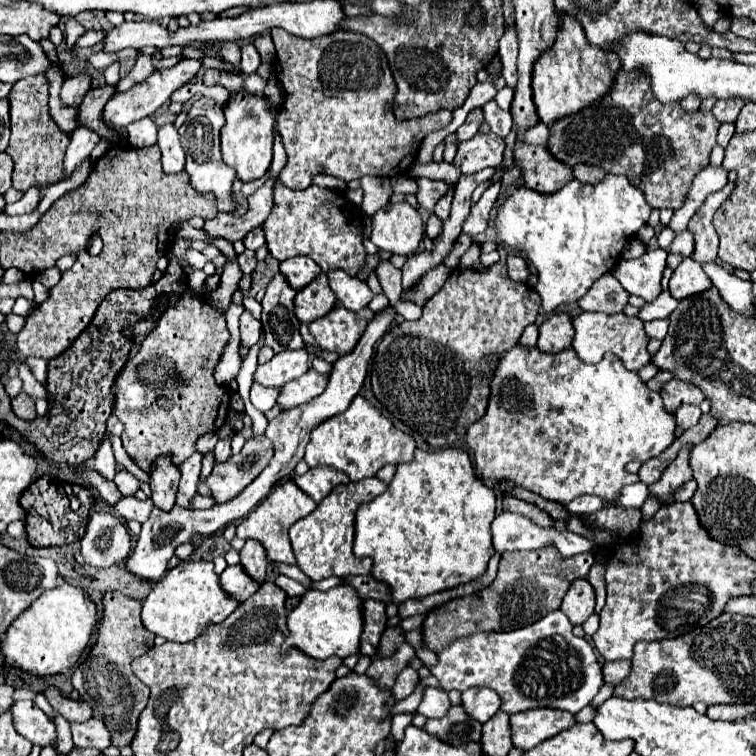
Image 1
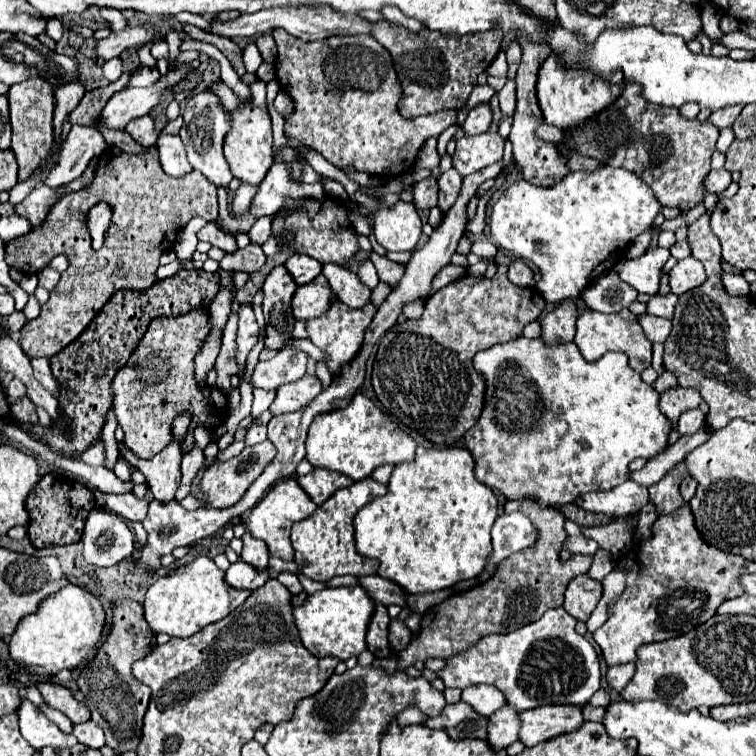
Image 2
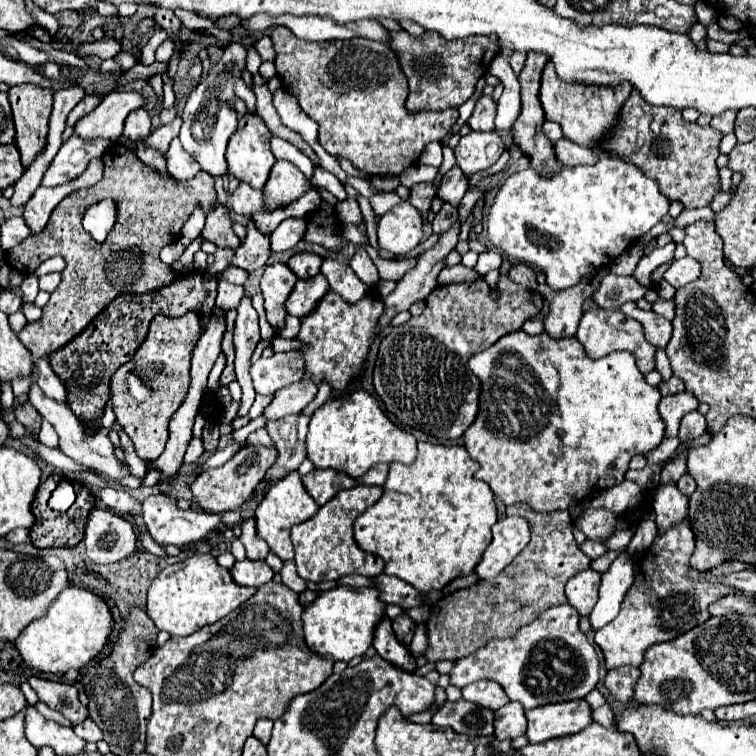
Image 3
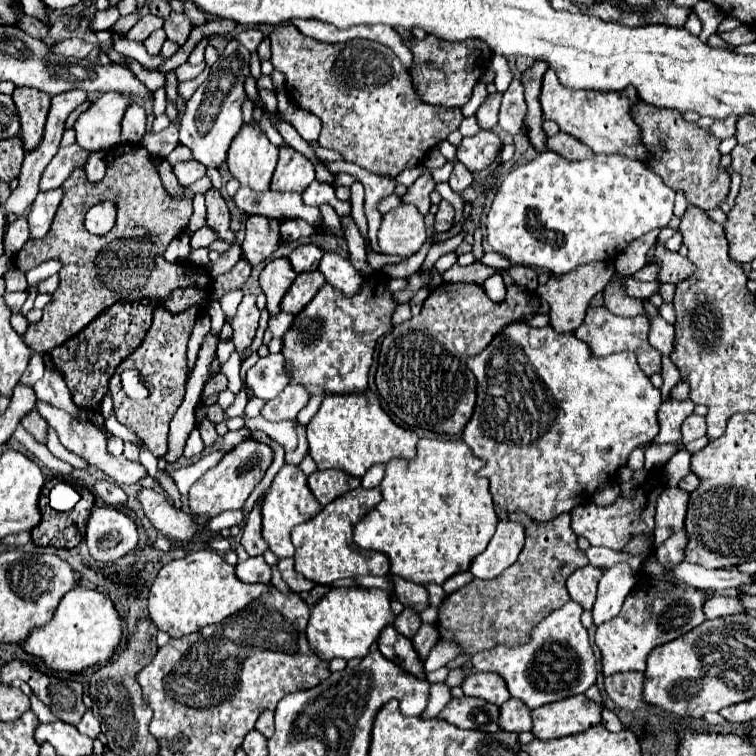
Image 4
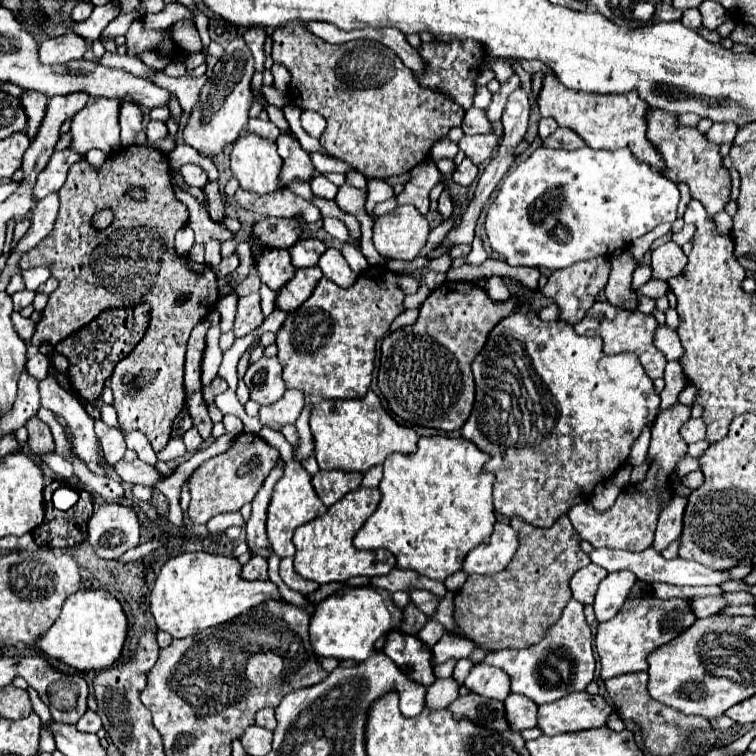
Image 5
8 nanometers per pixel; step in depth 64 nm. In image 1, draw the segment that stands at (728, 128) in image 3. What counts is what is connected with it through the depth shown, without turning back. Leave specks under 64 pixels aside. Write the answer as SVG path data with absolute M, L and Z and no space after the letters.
M716 102L714 108L712 108L712 114L714 118L720 122L720 124L728 124L728 122L736 122L742 106L746 102Z

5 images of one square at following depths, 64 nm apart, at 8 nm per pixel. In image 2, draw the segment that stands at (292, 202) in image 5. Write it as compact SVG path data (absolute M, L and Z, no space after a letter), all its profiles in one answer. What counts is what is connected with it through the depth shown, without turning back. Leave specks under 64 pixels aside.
M242 184L242 186L236 190L236 194L234 194L234 200L232 200L232 212L234 212L236 216L248 212L250 206L252 206L252 200L254 200L254 194L256 194L256 192L258 192L256 186Z

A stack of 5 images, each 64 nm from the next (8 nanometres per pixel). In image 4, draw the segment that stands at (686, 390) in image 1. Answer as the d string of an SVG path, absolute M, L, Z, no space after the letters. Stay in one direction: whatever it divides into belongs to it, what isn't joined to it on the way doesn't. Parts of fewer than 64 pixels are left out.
M666 400L660 410L658 410L658 424L660 424L660 432L654 438L652 444L674 444L678 450L684 448L682 446L682 436L680 436L680 424L692 414L694 410L694 402L692 400Z

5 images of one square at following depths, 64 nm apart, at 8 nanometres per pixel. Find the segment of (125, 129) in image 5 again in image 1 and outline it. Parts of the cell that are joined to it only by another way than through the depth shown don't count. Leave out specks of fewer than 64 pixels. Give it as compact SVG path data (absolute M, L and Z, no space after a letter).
M150 118L136 120L126 126L128 130L128 142L132 148L146 148L156 144L156 126Z

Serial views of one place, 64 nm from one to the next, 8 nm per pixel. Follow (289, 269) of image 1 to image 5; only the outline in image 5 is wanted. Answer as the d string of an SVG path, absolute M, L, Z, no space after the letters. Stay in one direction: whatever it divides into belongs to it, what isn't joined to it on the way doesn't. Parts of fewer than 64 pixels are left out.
M304 238L298 240L292 248L290 248L290 256L292 256L292 264L296 268L306 268L306 266L314 266L318 264L320 254L326 250L324 242L318 238Z

